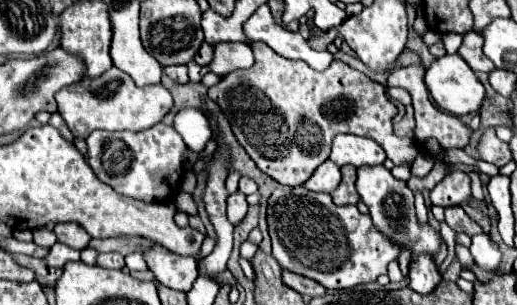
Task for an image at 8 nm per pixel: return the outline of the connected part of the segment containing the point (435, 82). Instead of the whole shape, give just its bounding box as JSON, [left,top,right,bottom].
[425,53,485,117]

